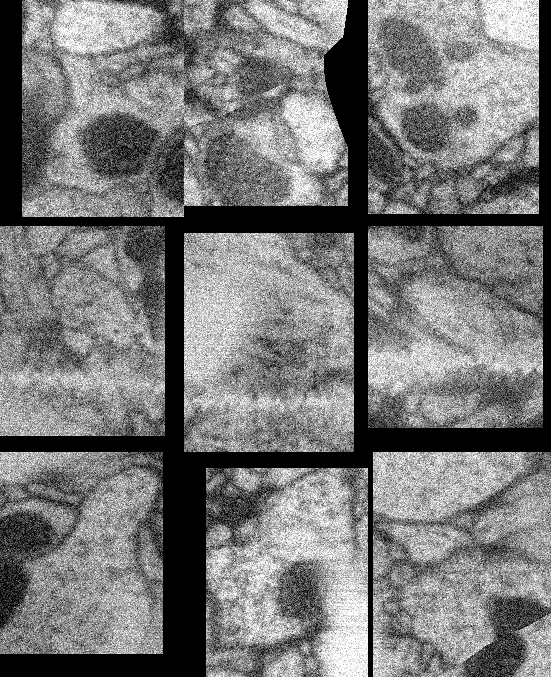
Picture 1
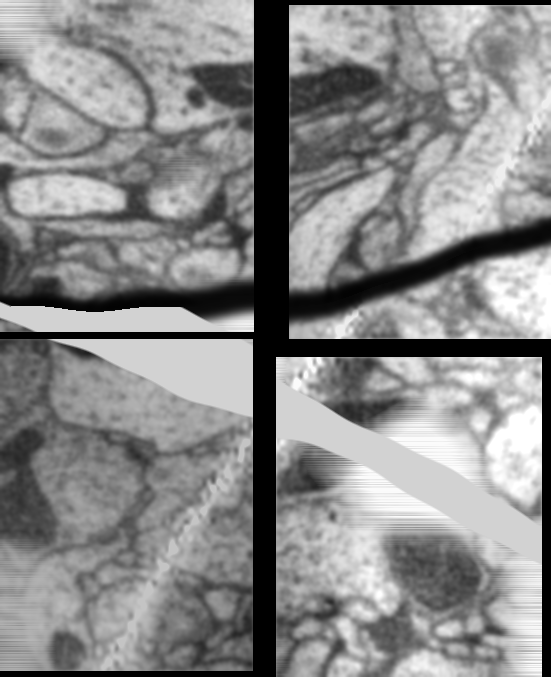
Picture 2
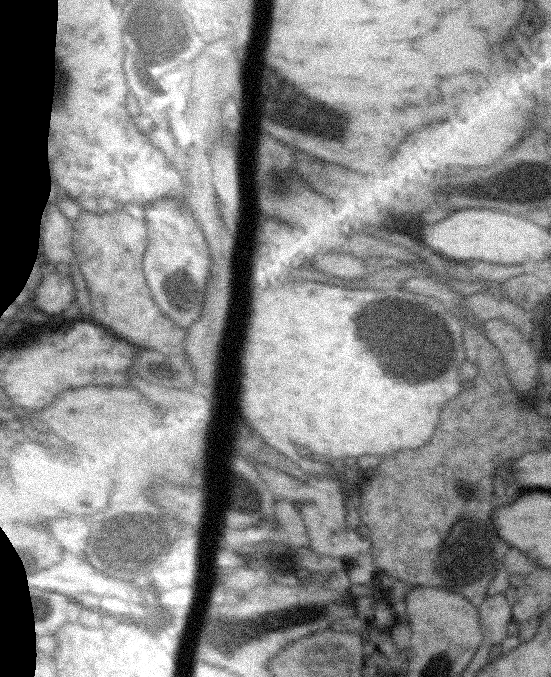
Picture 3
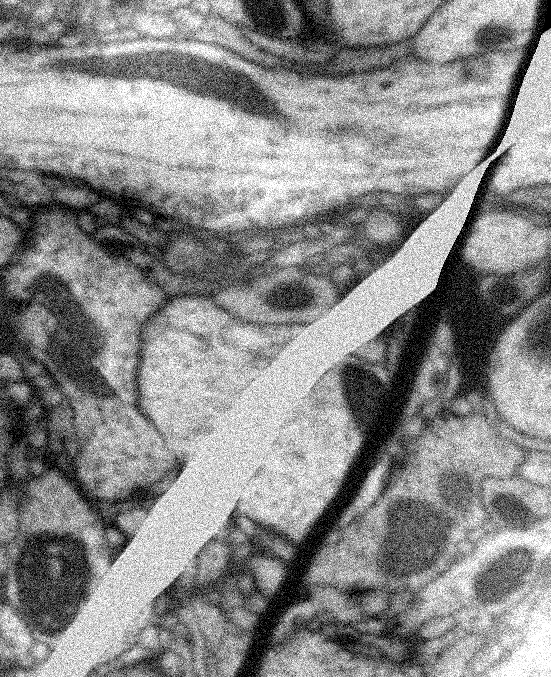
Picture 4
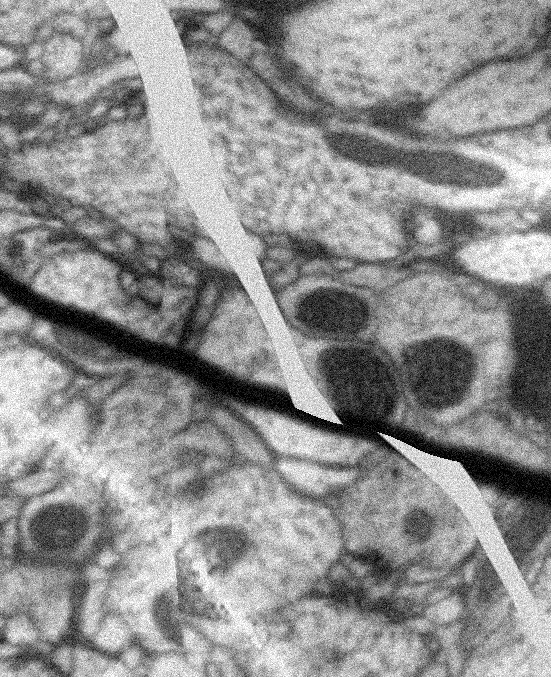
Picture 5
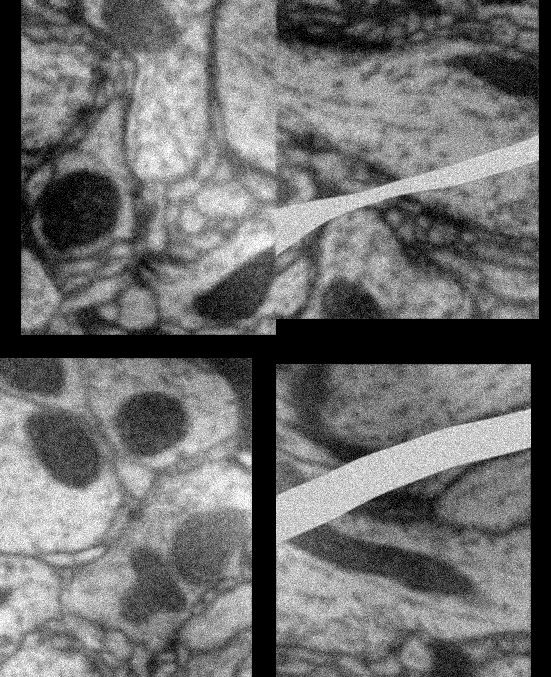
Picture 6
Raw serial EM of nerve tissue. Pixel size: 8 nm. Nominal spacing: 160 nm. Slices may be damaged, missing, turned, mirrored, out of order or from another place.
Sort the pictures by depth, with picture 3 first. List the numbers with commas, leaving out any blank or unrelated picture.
3, 2, 1, 5, 6, 4

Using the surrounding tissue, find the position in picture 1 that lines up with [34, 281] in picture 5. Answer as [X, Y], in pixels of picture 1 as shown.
[345, 528]

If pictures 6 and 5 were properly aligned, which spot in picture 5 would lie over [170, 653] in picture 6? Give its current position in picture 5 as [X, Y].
[461, 559]

